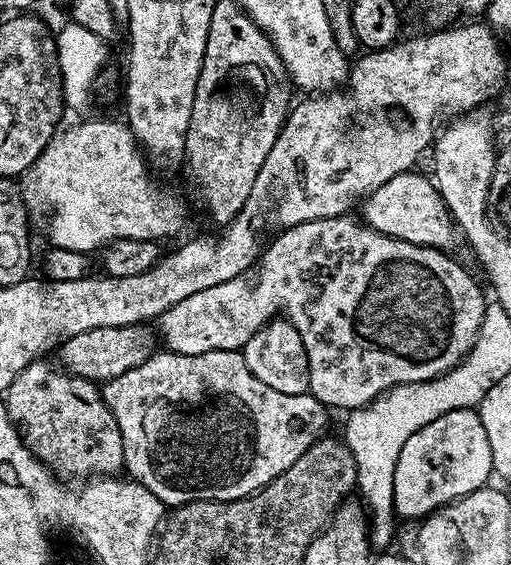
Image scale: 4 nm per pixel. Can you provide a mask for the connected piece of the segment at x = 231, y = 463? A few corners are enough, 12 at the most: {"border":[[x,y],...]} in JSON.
{"border":[[154,352],[100,392],[169,508],[230,502],[328,431],[244,353]]}

